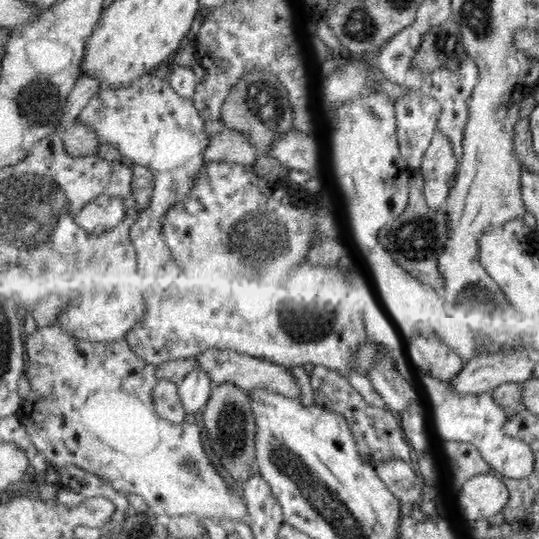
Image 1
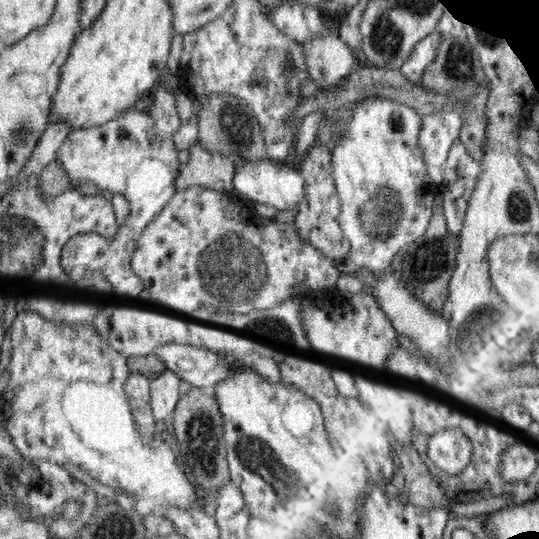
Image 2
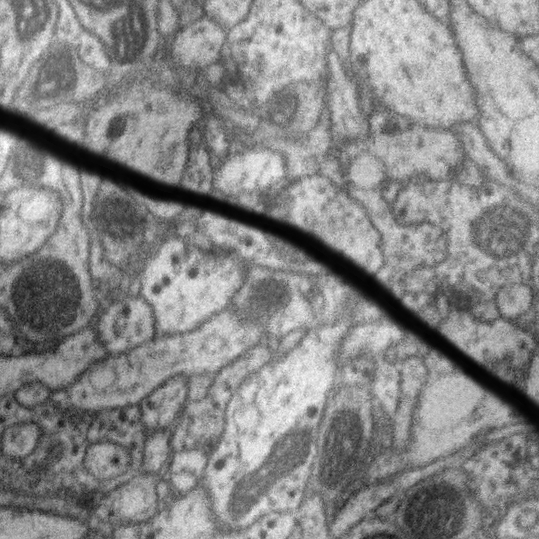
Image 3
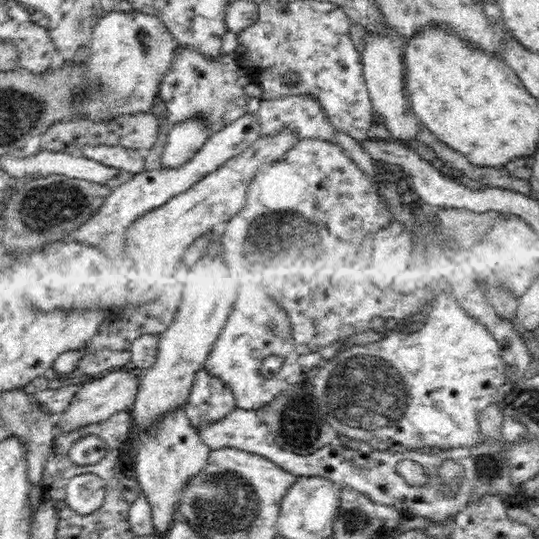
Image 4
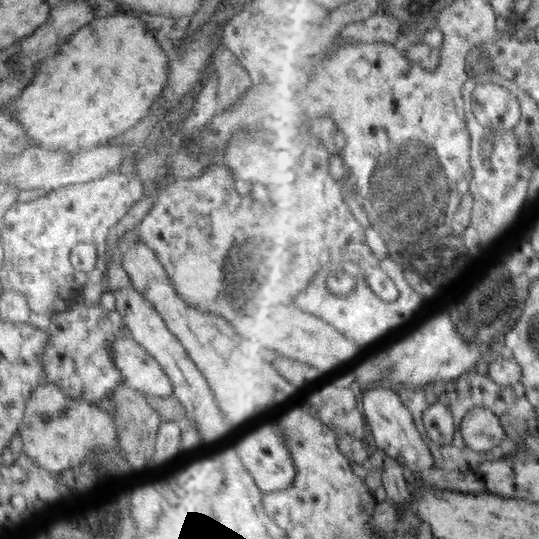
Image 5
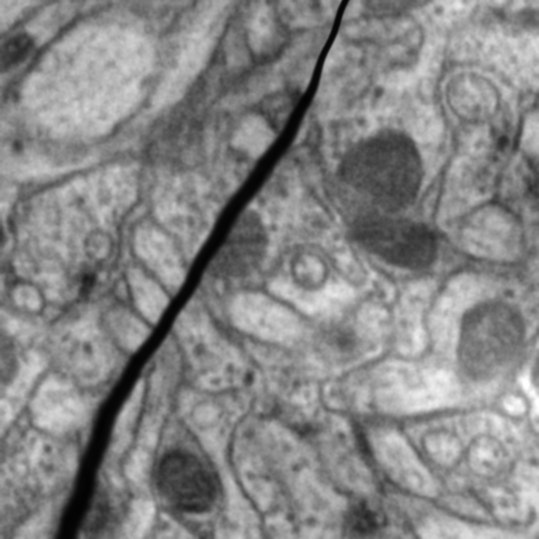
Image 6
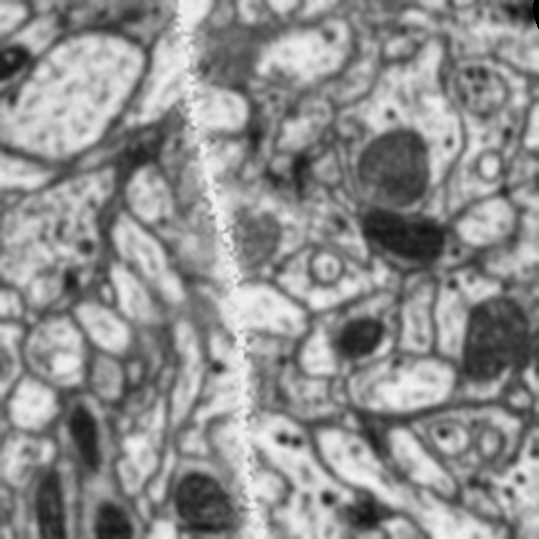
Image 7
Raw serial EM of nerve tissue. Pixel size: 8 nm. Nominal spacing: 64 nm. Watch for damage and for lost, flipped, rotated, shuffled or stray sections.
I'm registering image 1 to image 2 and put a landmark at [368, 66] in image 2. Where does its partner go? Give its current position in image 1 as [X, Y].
[342, 56]

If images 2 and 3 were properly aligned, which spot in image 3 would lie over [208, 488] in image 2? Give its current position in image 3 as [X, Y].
[332, 483]

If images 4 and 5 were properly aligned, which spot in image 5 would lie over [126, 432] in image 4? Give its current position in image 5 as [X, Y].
[419, 390]

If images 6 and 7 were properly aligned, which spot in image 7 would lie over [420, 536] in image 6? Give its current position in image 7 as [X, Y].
[426, 528]

